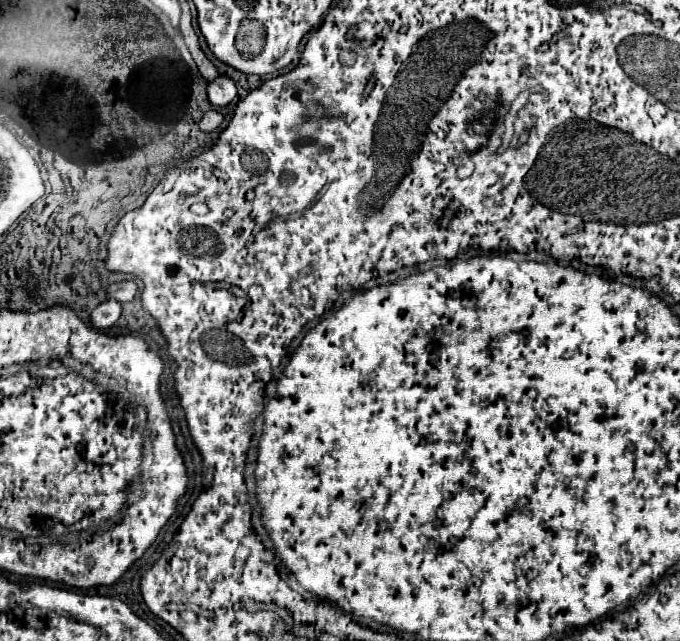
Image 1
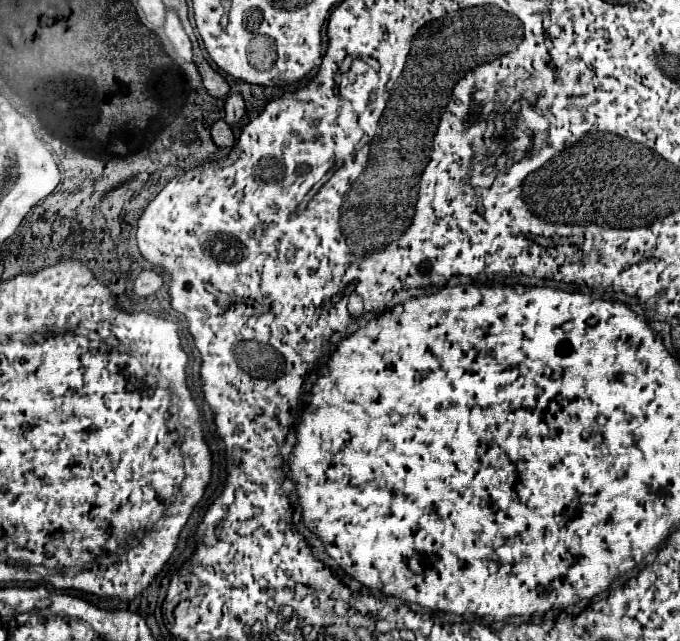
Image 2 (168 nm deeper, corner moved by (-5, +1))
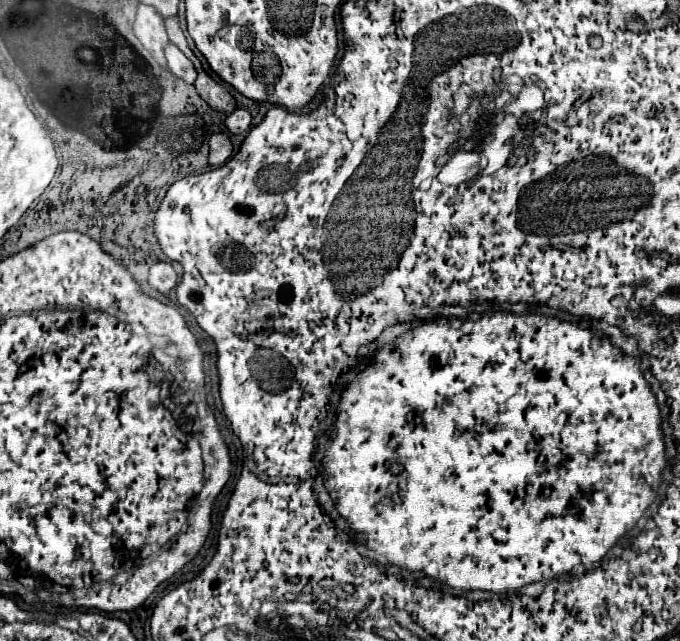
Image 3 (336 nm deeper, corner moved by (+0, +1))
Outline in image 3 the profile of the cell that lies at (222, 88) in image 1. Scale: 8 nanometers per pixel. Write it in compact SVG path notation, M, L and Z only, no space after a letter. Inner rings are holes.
M234 109L228 117L226 117L226 127L230 133L246 133L248 127L250 127L250 113L246 109Z

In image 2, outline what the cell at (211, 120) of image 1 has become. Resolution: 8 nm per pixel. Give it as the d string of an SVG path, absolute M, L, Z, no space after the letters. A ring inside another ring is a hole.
M217 121L211 127L211 137L213 137L213 141L215 141L217 147L231 147L235 143L233 131L231 131L231 127L225 121Z

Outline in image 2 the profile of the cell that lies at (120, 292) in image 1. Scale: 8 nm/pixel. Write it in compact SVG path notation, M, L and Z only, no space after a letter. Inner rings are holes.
M143 271L137 281L135 281L135 293L137 295L151 295L155 291L159 291L165 285L165 279L161 273L157 271Z

